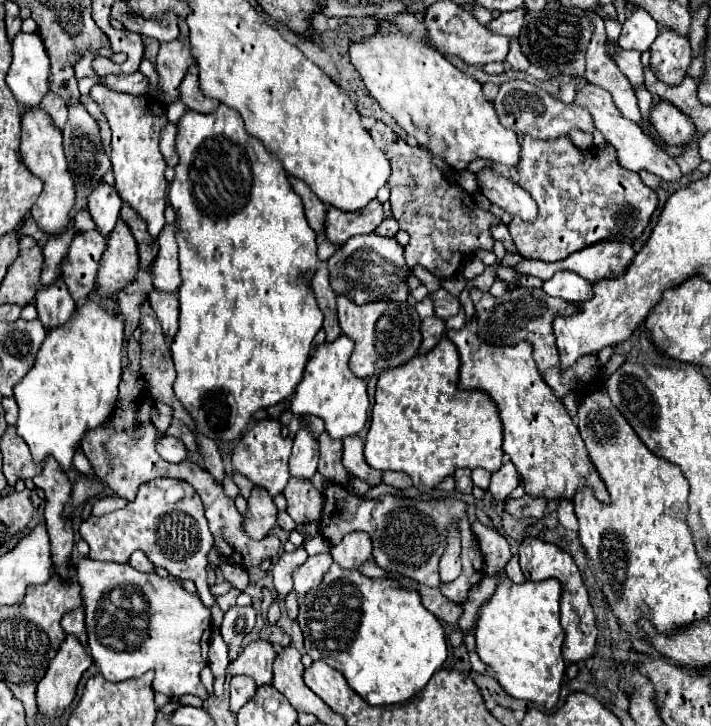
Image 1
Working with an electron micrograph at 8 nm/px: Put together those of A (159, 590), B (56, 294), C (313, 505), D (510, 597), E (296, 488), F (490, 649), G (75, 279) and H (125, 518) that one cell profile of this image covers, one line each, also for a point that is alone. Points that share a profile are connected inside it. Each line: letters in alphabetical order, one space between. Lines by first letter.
A
B
C E
D F
G
H

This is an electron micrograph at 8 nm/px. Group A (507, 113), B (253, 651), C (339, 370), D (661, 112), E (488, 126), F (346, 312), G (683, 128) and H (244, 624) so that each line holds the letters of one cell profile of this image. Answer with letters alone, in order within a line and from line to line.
A
B
C
D G
E
F
H

